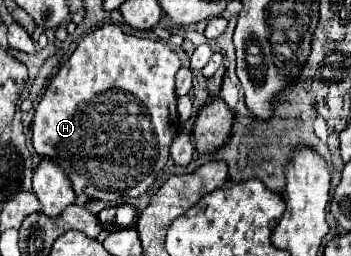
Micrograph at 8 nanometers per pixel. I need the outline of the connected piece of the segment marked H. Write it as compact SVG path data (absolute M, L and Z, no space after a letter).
M104 25L104 27L94 29L78 43L76 51L54 75L54 79L50 81L48 89L42 95L42 101L36 105L34 121L32 121L32 145L36 149L36 153L40 157L48 157L48 159L56 161L64 169L64 173L70 177L70 181L74 185L74 193L78 197L86 195L88 199L102 199L102 201L110 201L110 203L116 203L126 197L140 197L156 181L156 175L166 165L166 161L170 157L170 145L172 145L174 133L178 131L180 121L178 121L178 113L176 113L176 93L174 93L174 75L178 69L180 69L180 59L164 41L124 35L118 25Z

